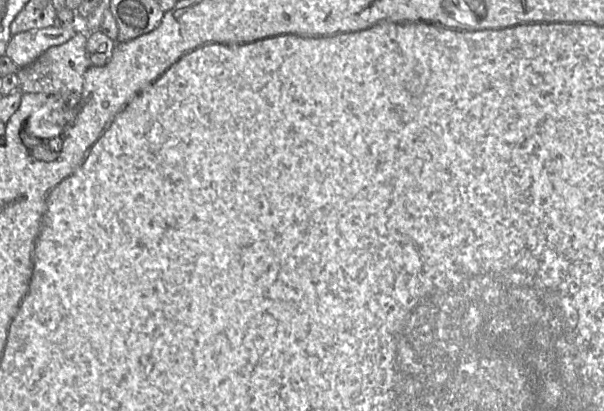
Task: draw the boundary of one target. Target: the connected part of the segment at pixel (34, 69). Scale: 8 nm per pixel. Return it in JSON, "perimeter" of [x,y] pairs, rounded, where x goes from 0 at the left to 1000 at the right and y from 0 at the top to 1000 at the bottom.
{"perimeter":[[[127,63],[124,85],[114,100],[79,117],[56,151],[33,165],[26,175],[31,195],[31,221],[101,236],[104,246],[124,255],[136,226],[141,175],[149,163],[142,129],[144,92],[146,80],[136,63]]]}

